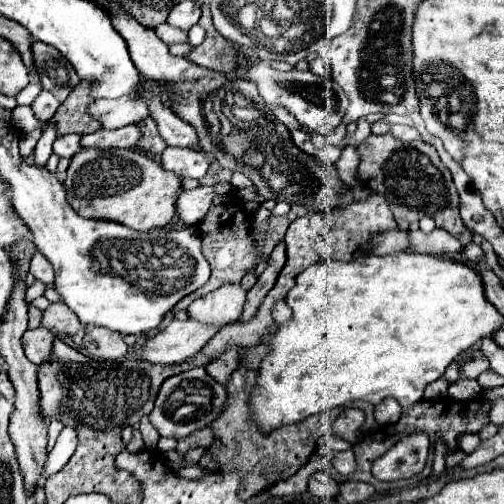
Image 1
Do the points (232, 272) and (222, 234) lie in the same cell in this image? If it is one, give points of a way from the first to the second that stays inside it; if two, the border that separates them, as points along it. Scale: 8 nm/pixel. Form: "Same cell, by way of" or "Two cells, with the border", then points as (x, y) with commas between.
Same cell, by way of (238, 252)

